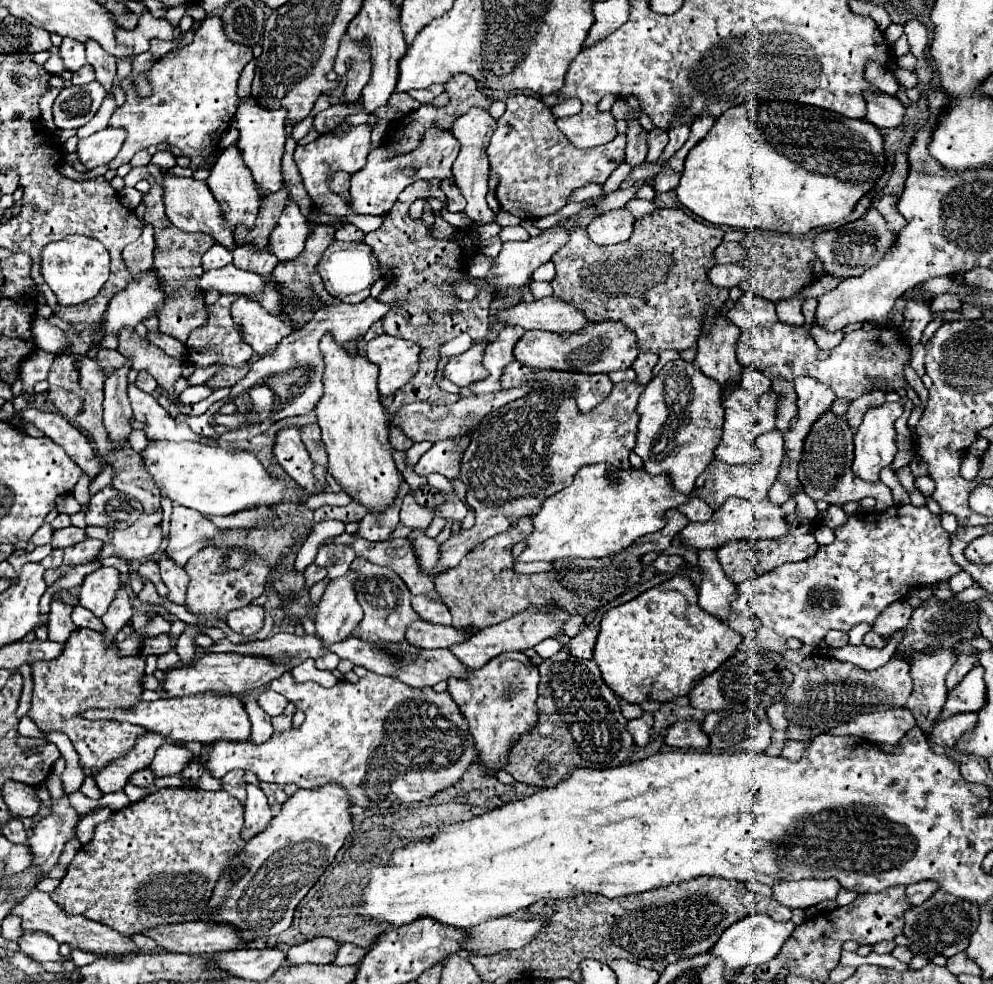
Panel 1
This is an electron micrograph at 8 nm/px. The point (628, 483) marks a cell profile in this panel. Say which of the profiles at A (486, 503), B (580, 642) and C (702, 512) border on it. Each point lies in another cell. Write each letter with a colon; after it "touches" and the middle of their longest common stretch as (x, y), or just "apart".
A: touches (574, 476)
B: apart
C: touches (686, 502)

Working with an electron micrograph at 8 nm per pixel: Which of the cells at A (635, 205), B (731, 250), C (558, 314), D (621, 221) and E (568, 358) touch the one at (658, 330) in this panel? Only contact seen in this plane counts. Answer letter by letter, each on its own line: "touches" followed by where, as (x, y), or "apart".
A: touches (648, 214)
B: touches (714, 252)
C: touches (574, 305)
D: touches (613, 243)
E: touches (624, 325)

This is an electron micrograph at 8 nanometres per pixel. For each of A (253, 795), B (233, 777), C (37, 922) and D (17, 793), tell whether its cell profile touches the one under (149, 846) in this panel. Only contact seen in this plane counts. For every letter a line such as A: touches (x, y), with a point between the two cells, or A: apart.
A: touches (243, 823)
B: touches (232, 795)
C: touches (88, 918)
D: apart

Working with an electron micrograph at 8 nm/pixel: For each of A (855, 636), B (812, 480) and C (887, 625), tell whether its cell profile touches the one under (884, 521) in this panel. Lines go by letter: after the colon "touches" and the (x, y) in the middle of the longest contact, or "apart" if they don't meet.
A: touches (859, 623)
B: touches (885, 509)
C: touches (887, 607)

